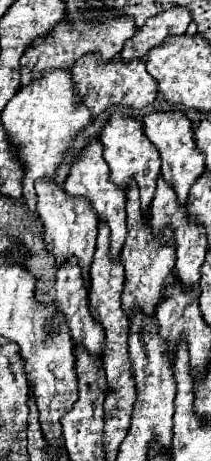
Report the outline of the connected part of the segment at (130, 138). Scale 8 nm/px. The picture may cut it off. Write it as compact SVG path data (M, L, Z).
M114 114L108 124L104 126L100 134L100 142L104 144L104 160L110 166L110 180L122 188L128 190L130 182L136 182L140 188L140 200L142 200L142 218L150 218L150 204L156 194L156 182L160 174L160 162L158 162L158 152L154 146L150 146L150 140L146 138L142 130L142 122L134 120L124 114Z

